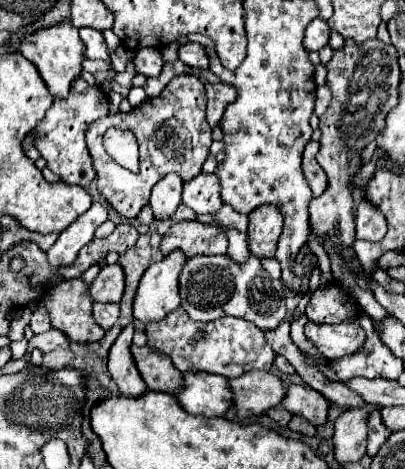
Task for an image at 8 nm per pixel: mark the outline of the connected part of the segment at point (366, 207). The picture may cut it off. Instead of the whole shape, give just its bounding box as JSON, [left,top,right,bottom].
[356,200,388,242]

